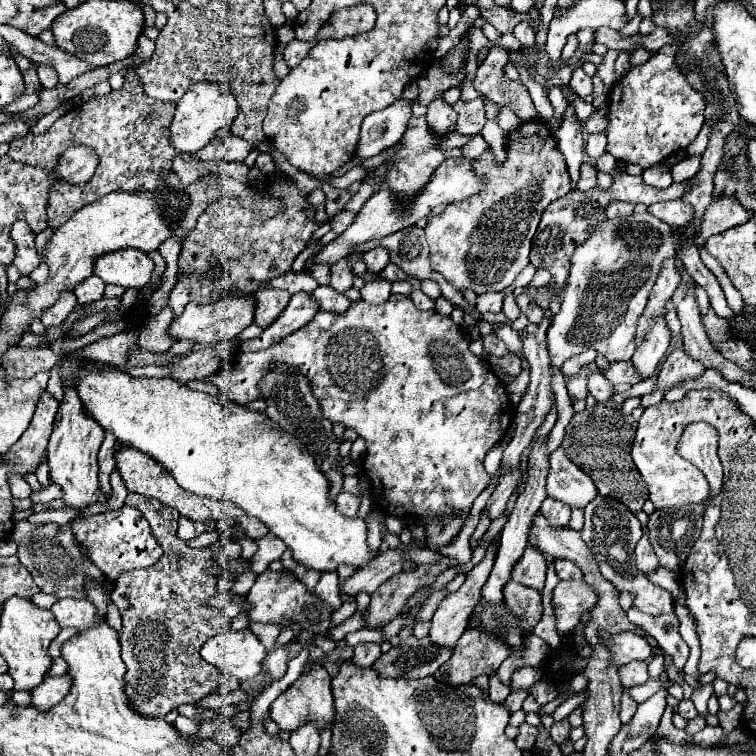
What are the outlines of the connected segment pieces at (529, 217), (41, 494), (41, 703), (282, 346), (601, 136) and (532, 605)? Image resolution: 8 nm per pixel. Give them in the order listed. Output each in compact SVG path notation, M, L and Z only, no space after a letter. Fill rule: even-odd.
M527 119L521 125L507 133L505 145L505 161L497 163L491 149L473 159L473 171L485 183L483 191L471 195L461 203L451 203L443 213L433 215L425 227L425 239L431 249L431 269L441 273L457 291L471 289L477 295L487 291L503 291L513 285L515 277L529 265L529 249L531 239L537 231L539 219L547 205L571 191L569 173L565 159L555 143L555 137L547 123L541 119Z
M55 483L47 485L47 487L41 487L39 491L31 491L29 495L31 501L53 501L53 499L61 499L61 487L57 487Z
M69 675L45 677L43 683L39 687L35 687L35 691L31 691L31 705L37 711L49 711L69 693L69 687L71 687Z
M391 293L391 297L383 303L383 305L371 305L367 301L351 301L351 307L347 309L347 313L343 315L335 315L331 311L319 311L305 327L301 327L299 331L295 331L293 335L289 335L287 339L279 341L277 345L273 345L271 349L265 349L265 351L255 351L255 353L239 353L235 363L229 361L221 367L219 373L215 373L211 377L211 381L221 389L221 397L227 399L227 401L235 401L239 405L245 405L245 403L251 403L255 399L263 399L261 391L259 391L259 383L263 379L263 375L275 365L275 363L283 363L283 365L289 365L289 367L295 367L301 375L305 375L311 383L311 389L313 389L313 395L319 399L319 405L321 405L321 411L323 415L331 421L331 423L343 423L345 427L351 427L357 431L359 437L365 439L367 443L367 453L365 453L365 459L363 459L363 471L369 475L371 479L371 495L373 499L383 505L387 509L389 515L395 515L395 517L401 517L401 515L419 515L423 517L423 523L425 523L425 529L427 529L427 547L429 549L437 549L441 545L447 545L461 529L465 517L469 515L469 509L475 501L475 497L489 485L491 477L489 473L485 471L483 467L483 459L485 455L489 453L489 449L497 443L503 441L505 433L507 433L507 427L511 423L511 407L509 407L509 399L507 399L507 391L503 387L503 383L495 377L495 373L491 371L491 367L481 359L481 357L475 357L471 351L469 351L469 339L465 337L463 329L459 325L455 325L451 321L451 317L443 317L439 315L437 311L421 311L413 305L411 297L407 295L397 295L397 293Z
M606 132L590 134L587 139L586 153L595 162L606 152L607 137Z
M511 581L511 583L507 583L507 587L503 587L503 595L505 595L505 601L509 603L509 607L523 619L521 627L533 629L543 611L539 591Z

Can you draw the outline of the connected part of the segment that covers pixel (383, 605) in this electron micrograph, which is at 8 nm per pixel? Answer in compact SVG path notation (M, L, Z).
M443 557L437 563L419 565L415 571L401 571L387 579L375 593L371 593L371 603L365 609L365 627L367 629L381 629L385 623L399 617L409 601L409 597L427 587L441 575L445 569L453 567L457 561L453 557Z

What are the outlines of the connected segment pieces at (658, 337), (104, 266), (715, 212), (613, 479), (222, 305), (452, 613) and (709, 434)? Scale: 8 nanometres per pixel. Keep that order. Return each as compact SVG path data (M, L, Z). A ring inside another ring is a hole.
M657 319L657 323L647 331L643 345L635 349L635 355L631 359L631 363L637 371L637 375L641 377L641 381L655 375L657 365L665 357L669 339L671 339L671 333L669 333L667 325L663 323L663 319Z
M111 251L111 255L99 255L95 259L95 275L105 283L115 283L121 287L143 289L153 271L153 261L145 251Z
M721 197L719 201L713 201L703 217L701 227L695 233L697 247L705 245L709 237L723 233L725 229L731 229L735 225L743 225L749 221L749 213L743 211L743 207L737 201L731 201L727 197Z
M599 403L595 411L583 409L573 415L567 427L567 435L561 443L567 451L567 457L593 479L601 495L625 503L633 513L637 513L649 497L647 485L643 483L629 453L631 443L635 439L635 427L637 421L631 415L623 415L621 405Z
M227 295L225 299L221 299L219 303L207 303L207 305L197 305L197 303L189 303L185 307L185 311L175 317L175 321L169 327L169 337L173 337L175 341L181 339L191 339L195 343L219 343L219 341L231 341L235 339L245 327L249 327L253 323L253 303L251 299L247 299L247 295L237 297L237 295Z
M489 545L485 559L473 567L467 573L467 581L457 589L455 593L447 595L447 599L441 601L437 607L433 619L431 619L431 629L429 639L437 647L447 647L453 649L463 631L467 629L467 617L471 615L475 603L481 599L481 587L489 577L489 571L493 567L495 559L495 549Z
M693 423L685 429L679 453L703 471L709 481L711 497L723 489L723 469L717 457L717 431L707 423Z

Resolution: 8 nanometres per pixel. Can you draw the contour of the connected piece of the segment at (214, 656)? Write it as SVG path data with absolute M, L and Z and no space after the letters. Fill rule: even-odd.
M251 629L225 631L221 635L215 635L207 639L199 653L207 663L219 667L239 681L253 679L267 655L265 647L251 633Z

